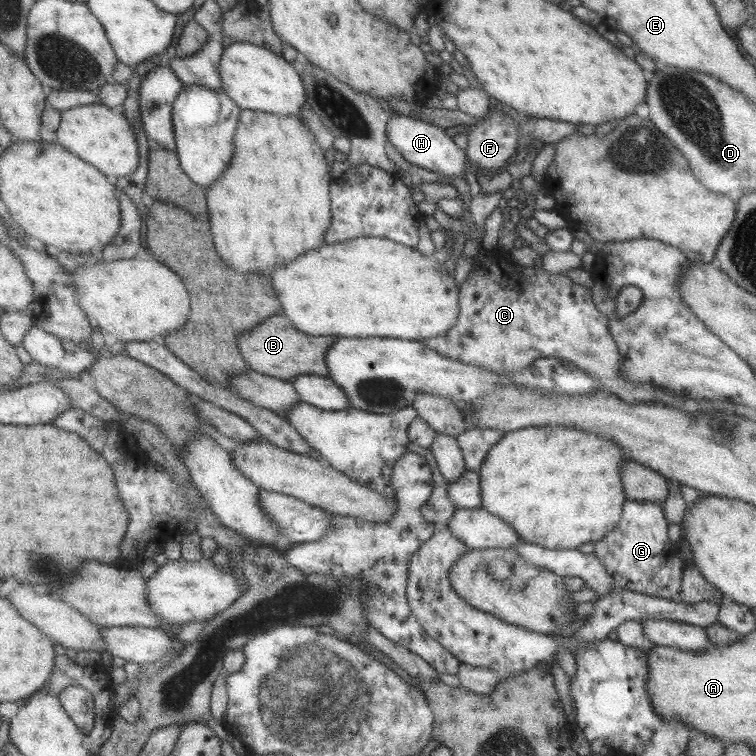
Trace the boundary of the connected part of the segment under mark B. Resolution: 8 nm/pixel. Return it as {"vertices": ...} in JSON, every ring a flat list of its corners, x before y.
{"vertices":[[275,315,263,321,261,325,254,326,246,333,241,333,238,345,242,350,250,368,254,371,271,375,283,380,291,380,299,375,330,376,330,367,326,363,326,354,338,336,305,334,299,330,287,315]]}

